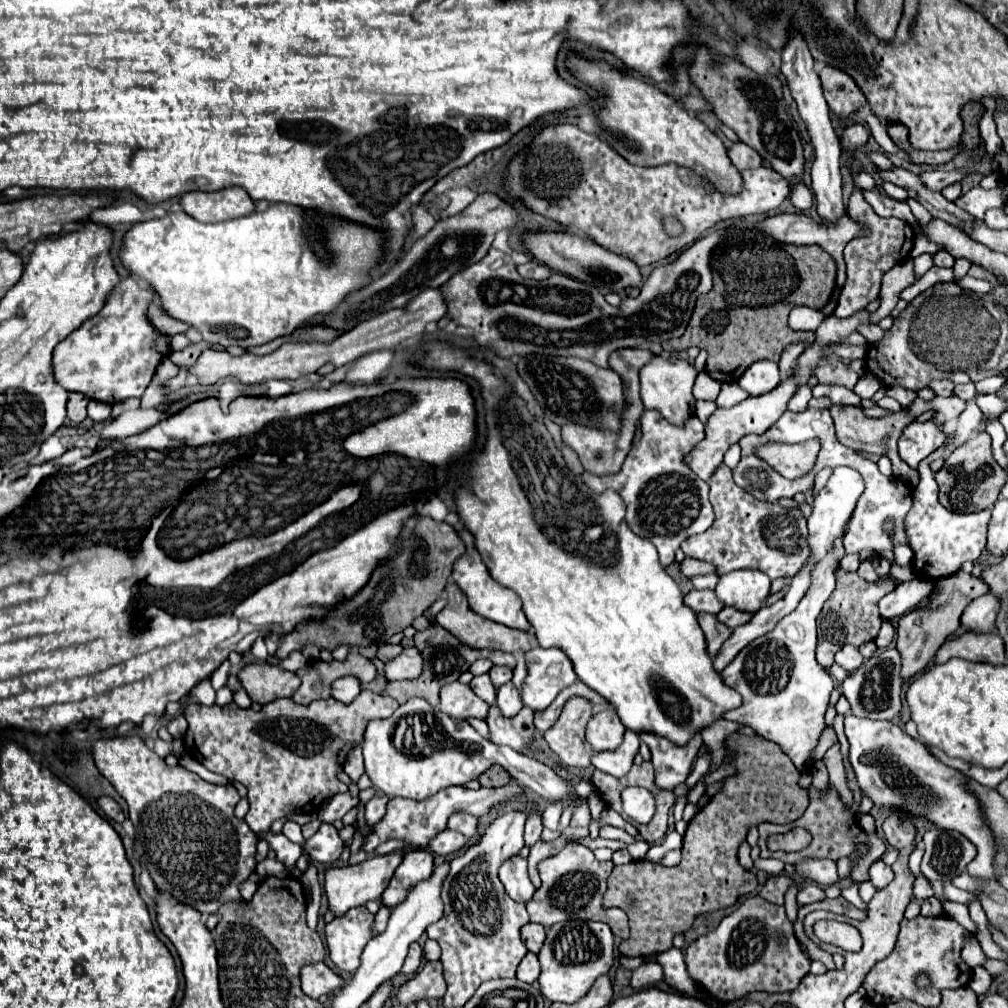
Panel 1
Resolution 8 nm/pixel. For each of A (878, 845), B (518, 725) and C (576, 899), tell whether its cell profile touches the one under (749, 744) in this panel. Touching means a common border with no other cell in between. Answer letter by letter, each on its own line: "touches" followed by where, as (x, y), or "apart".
A: touches (778, 822)
B: apart
C: touches (616, 907)

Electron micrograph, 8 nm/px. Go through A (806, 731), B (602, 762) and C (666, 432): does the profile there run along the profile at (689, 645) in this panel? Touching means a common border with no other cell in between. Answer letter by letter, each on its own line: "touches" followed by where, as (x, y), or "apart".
A: touches (734, 691)
B: touches (632, 729)
C: touches (625, 517)

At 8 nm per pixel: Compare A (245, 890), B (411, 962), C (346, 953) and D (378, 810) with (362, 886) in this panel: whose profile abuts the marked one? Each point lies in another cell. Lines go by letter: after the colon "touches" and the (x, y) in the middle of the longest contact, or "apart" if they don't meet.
A: apart
B: apart
C: touches (350, 909)
D: apart

